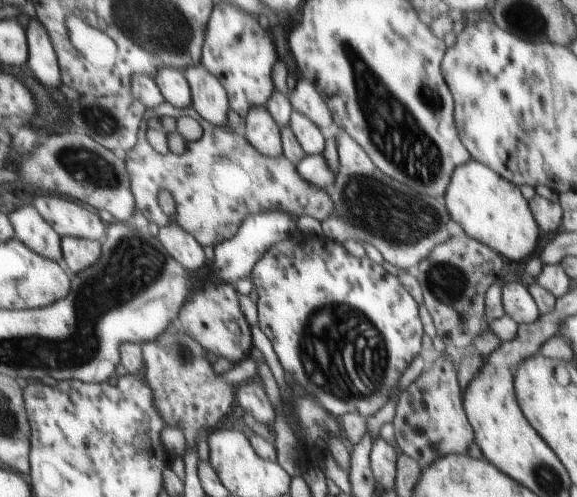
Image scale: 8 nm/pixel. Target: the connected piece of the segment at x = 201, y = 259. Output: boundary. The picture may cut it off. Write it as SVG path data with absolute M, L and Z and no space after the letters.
M166 225L160 228L158 237L169 253L191 272L196 272L209 263L205 246L182 225Z

